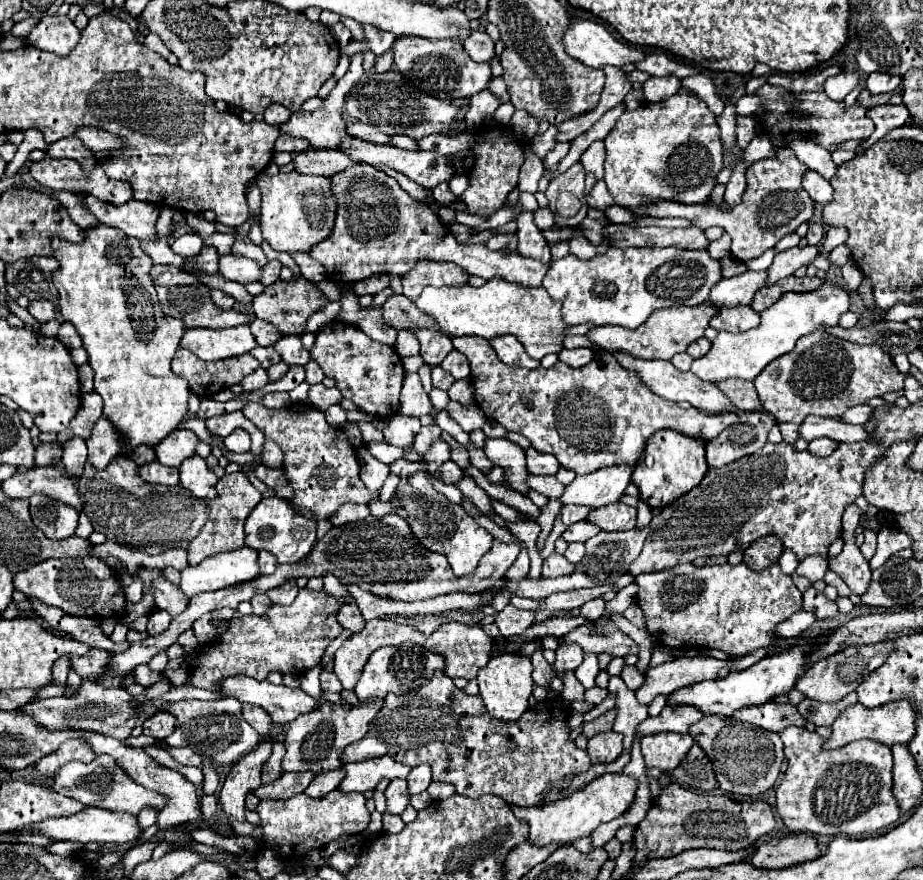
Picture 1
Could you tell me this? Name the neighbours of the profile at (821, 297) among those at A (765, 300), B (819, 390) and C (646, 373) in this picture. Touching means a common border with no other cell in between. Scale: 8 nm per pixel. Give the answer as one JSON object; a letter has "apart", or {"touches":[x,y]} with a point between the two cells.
{"A":{"touches":[771,305]},"B":{"touches":[786,353]},"C":{"touches":[701,378]}}

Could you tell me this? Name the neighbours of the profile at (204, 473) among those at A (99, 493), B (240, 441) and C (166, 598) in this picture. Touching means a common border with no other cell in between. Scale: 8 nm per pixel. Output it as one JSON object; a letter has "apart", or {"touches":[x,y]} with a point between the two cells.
{"A":{"touches":[189,490]},"B":"apart","C":"apart"}

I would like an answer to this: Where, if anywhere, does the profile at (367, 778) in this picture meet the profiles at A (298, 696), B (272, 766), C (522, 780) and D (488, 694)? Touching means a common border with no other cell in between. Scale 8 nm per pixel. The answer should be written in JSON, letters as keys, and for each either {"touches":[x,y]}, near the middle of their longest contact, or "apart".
{"A":"apart","B":"apart","C":{"touches":[381,756]},"D":"apart"}

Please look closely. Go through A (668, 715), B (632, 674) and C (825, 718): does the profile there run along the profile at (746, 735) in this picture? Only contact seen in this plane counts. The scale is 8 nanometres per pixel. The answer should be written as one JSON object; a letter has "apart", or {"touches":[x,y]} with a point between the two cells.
{"A":{"touches":[694,722]},"B":"apart","C":"apart"}

